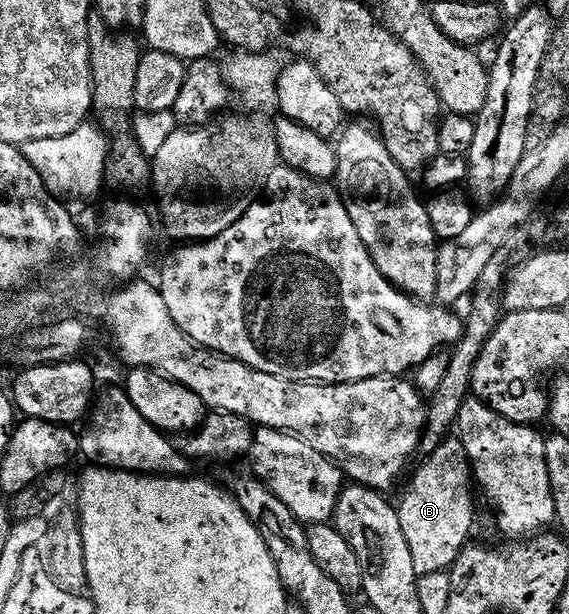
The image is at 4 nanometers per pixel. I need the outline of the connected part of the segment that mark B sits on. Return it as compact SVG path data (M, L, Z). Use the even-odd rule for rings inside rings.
M457 436L444 438L436 450L430 452L418 473L410 480L402 501L397 501L400 530L412 554L412 566L419 576L445 572L453 568L463 548L467 547L470 527L474 524L474 500L470 497L472 469Z

